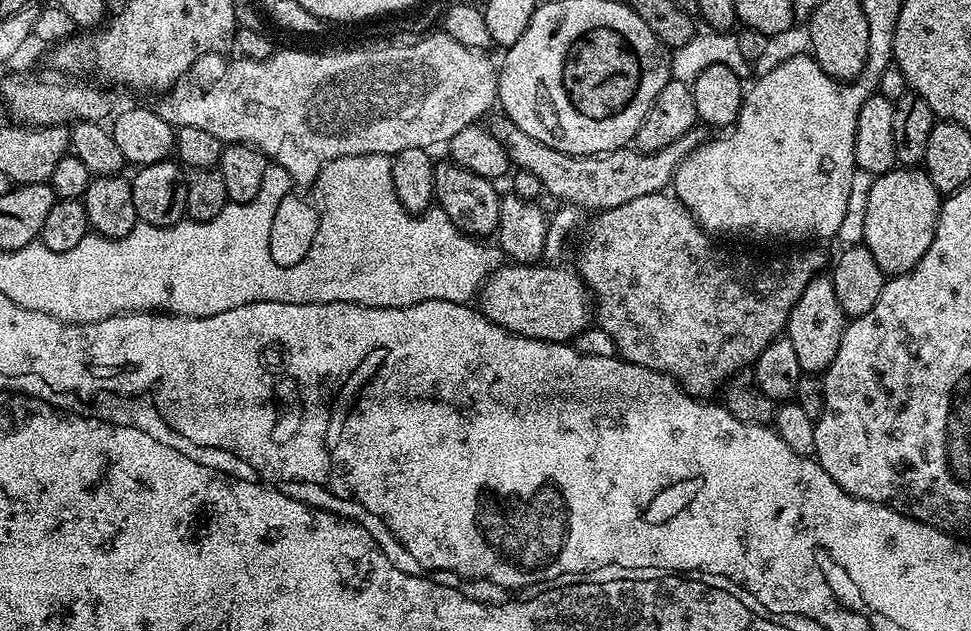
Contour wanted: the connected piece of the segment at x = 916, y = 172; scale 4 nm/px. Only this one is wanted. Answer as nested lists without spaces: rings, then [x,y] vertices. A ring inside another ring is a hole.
[[[897,166],[873,179],[870,198],[866,198],[866,222],[862,243],[870,250],[876,265],[889,277],[901,276],[902,273],[910,271],[920,261],[922,254],[930,250],[930,242],[934,242],[934,230],[940,217],[941,203],[941,193],[937,192],[934,182],[930,182],[923,167]]]

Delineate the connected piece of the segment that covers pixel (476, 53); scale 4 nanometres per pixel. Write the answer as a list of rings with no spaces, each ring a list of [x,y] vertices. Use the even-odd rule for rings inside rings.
[[[443,30],[433,31],[431,34],[421,35],[413,44],[388,44],[385,48],[352,48],[349,52],[280,52],[273,51],[269,60],[246,60],[236,58],[236,61],[213,82],[209,88],[199,88],[196,84],[184,84],[177,82],[171,89],[159,97],[160,100],[154,104],[154,111],[166,122],[170,122],[176,128],[186,126],[198,126],[198,130],[206,130],[206,134],[214,134],[224,144],[248,144],[256,148],[262,155],[267,156],[273,164],[281,164],[289,177],[300,188],[311,189],[313,187],[319,162],[337,160],[347,156],[387,156],[410,150],[411,148],[435,149],[435,144],[447,145],[458,130],[477,123],[484,115],[491,104],[497,103],[496,78],[498,75],[497,65],[492,65],[492,60],[488,57],[487,51],[470,46],[462,46],[462,42],[454,42]]]

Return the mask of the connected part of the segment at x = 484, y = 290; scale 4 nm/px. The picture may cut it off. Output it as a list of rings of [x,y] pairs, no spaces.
[[[505,263],[491,272],[478,293],[479,311],[486,319],[515,336],[535,340],[572,342],[594,316],[594,301],[575,271],[568,268],[540,268],[536,264]]]

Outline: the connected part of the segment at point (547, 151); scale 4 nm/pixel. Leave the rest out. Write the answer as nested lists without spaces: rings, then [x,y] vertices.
[[[497,114],[490,121],[490,127],[494,138],[498,138],[498,142],[502,142],[508,151],[509,161],[517,169],[534,174],[547,195],[560,200],[556,202],[580,210],[592,208],[596,212],[604,212],[614,206],[626,206],[626,202],[634,198],[665,191],[672,183],[676,167],[706,139],[705,133],[693,130],[657,152],[639,152],[636,147],[629,146],[593,156],[571,156],[538,142],[538,138],[530,138],[526,130],[514,126],[514,122],[503,114]]]

